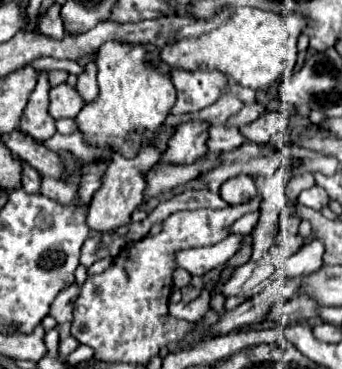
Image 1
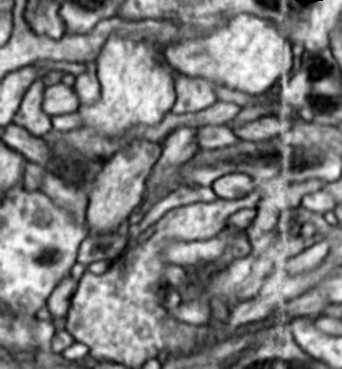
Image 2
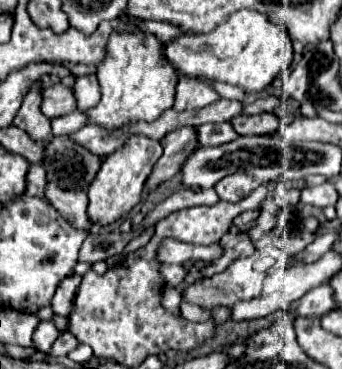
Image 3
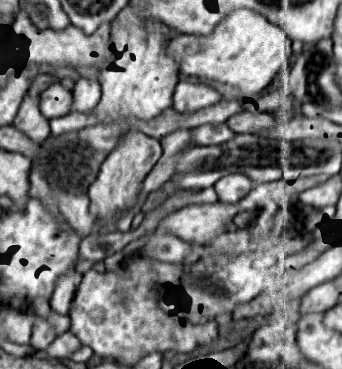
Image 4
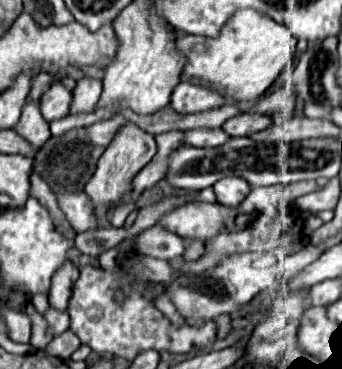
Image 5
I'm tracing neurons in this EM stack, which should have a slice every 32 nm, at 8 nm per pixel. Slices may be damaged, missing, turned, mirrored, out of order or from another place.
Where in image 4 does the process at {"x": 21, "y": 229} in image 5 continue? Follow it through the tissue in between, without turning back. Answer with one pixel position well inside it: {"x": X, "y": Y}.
{"x": 32, "y": 248}

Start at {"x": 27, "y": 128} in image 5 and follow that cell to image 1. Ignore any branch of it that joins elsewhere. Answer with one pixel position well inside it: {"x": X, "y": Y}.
{"x": 36, "y": 120}

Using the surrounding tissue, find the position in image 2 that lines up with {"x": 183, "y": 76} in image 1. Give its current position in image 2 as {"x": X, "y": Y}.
{"x": 183, "y": 79}

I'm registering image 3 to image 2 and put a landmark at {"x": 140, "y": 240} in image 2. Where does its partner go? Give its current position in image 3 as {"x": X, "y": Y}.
{"x": 142, "y": 240}

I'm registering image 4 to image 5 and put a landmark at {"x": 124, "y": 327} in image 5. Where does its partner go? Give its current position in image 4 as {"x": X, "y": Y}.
{"x": 127, "y": 329}

